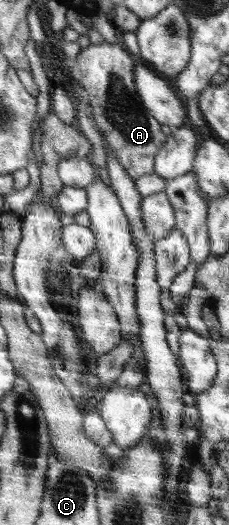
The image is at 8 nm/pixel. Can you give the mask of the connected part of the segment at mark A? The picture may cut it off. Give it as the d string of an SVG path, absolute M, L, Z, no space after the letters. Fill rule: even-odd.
M118 43L89 44L74 59L70 74L72 79L82 85L86 100L92 108L95 124L102 129L108 147L114 151L126 175L135 180L153 173L156 152L164 145L167 136L137 95L134 61L130 54Z

